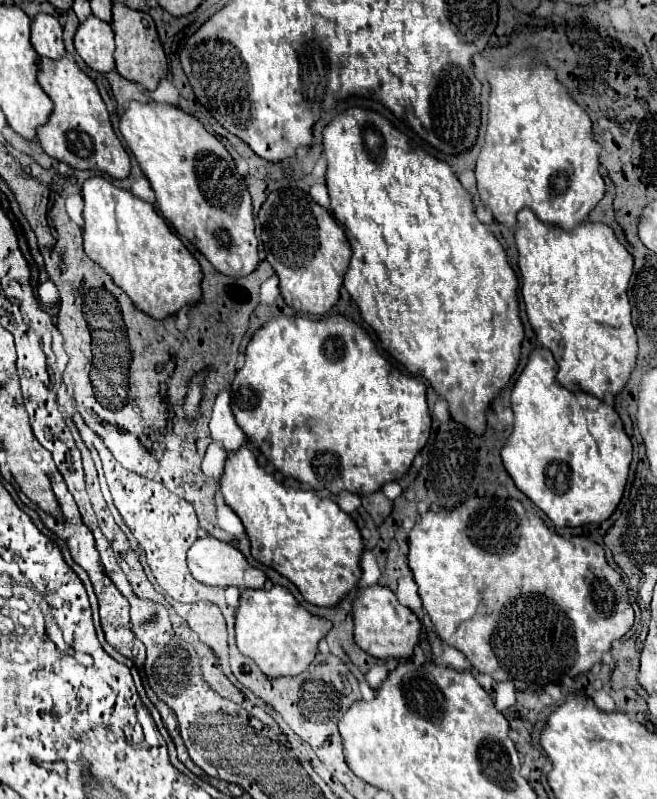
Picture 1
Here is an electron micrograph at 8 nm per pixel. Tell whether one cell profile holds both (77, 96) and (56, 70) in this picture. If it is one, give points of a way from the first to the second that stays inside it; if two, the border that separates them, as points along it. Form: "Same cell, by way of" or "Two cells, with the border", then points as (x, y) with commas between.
Same cell, by way of (70, 82)

